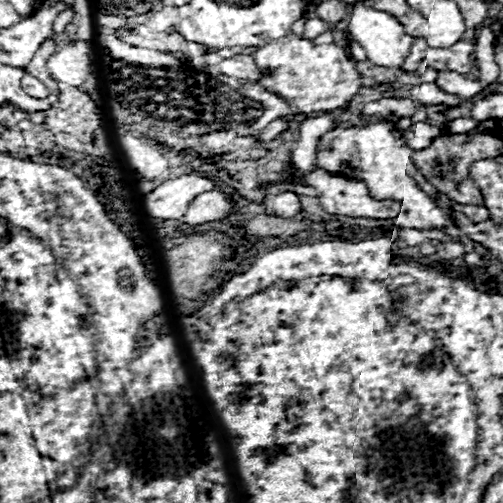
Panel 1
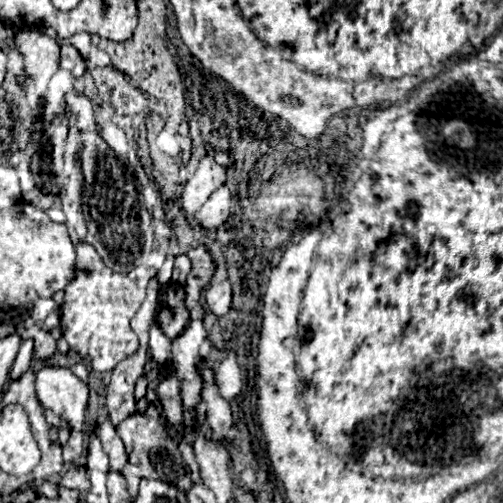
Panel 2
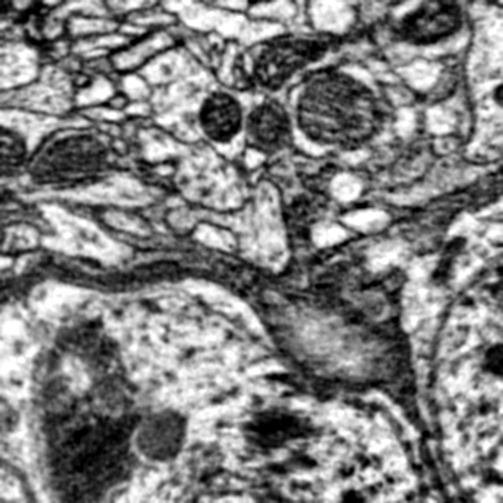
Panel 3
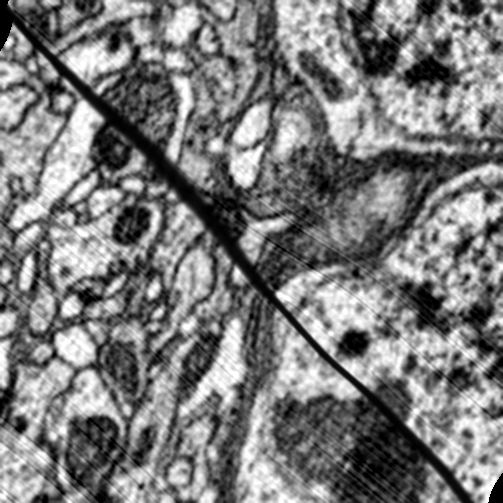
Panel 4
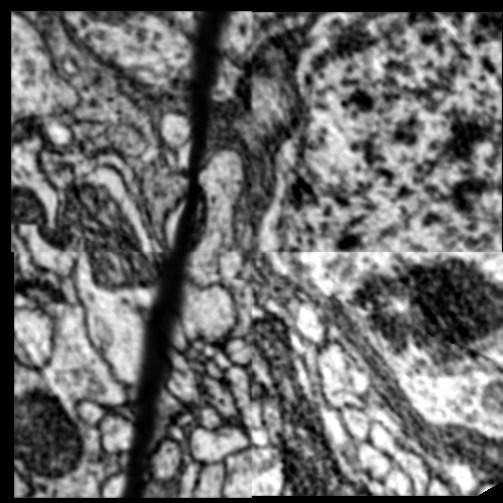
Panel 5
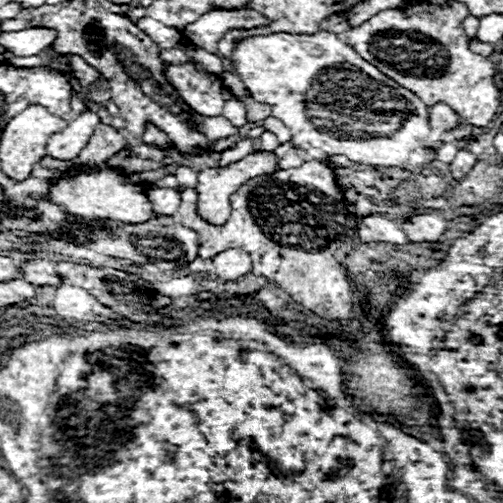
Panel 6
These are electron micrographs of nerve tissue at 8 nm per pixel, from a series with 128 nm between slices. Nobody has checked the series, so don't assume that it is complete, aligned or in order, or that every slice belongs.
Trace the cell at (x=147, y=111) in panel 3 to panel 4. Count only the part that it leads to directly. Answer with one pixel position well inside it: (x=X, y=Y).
(x=118, y=283)

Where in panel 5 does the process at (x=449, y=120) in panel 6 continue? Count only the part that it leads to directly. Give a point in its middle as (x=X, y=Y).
(x=63, y=177)

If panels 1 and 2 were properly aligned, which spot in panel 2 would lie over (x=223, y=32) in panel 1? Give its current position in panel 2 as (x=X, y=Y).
(x=44, y=234)

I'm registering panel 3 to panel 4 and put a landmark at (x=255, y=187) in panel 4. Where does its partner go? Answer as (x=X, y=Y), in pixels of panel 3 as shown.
(x=332, y=252)

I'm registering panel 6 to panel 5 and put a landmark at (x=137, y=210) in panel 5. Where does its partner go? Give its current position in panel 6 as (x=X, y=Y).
(x=344, y=154)

